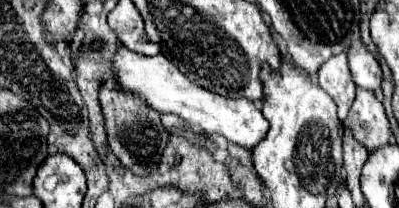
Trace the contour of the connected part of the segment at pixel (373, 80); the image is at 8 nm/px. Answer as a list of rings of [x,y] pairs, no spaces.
[[[361,44],[359,48],[349,48],[347,58],[349,58],[349,68],[351,68],[355,84],[379,94],[379,90],[381,90],[381,66],[379,66],[375,54],[369,52],[367,46]]]

